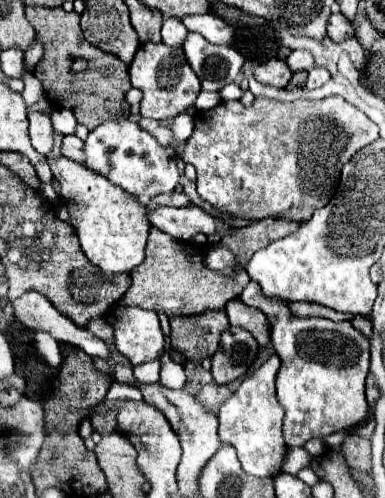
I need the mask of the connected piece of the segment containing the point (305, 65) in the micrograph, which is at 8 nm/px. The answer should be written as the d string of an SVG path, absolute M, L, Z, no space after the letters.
M303 50L291 52L285 62L289 64L289 70L291 70L291 72L311 70L311 68L313 68L313 58L311 58L311 54L309 54L309 52L303 52Z

